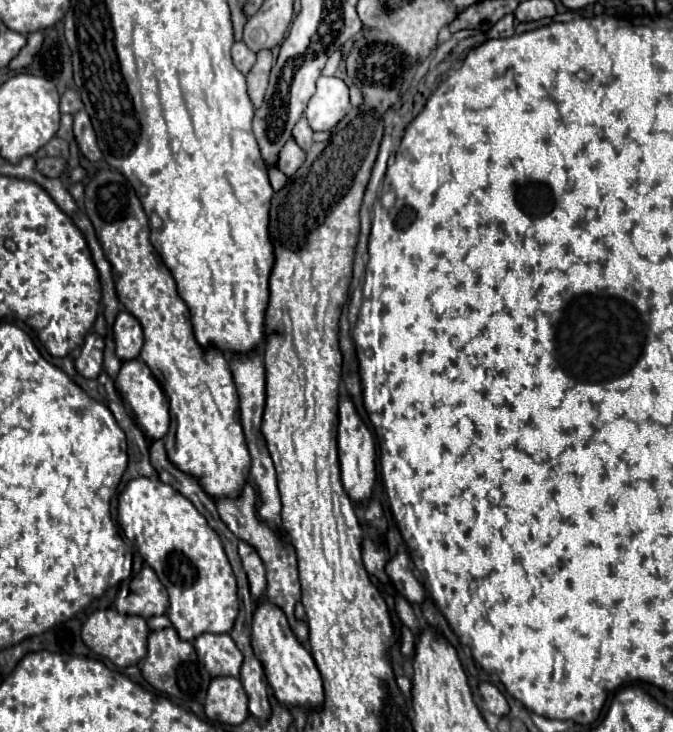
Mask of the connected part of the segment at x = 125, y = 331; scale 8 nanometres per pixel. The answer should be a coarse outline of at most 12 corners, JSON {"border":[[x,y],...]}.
{"border":[[128,311],[112,323],[116,357],[136,359],[142,351],[142,327]]}

